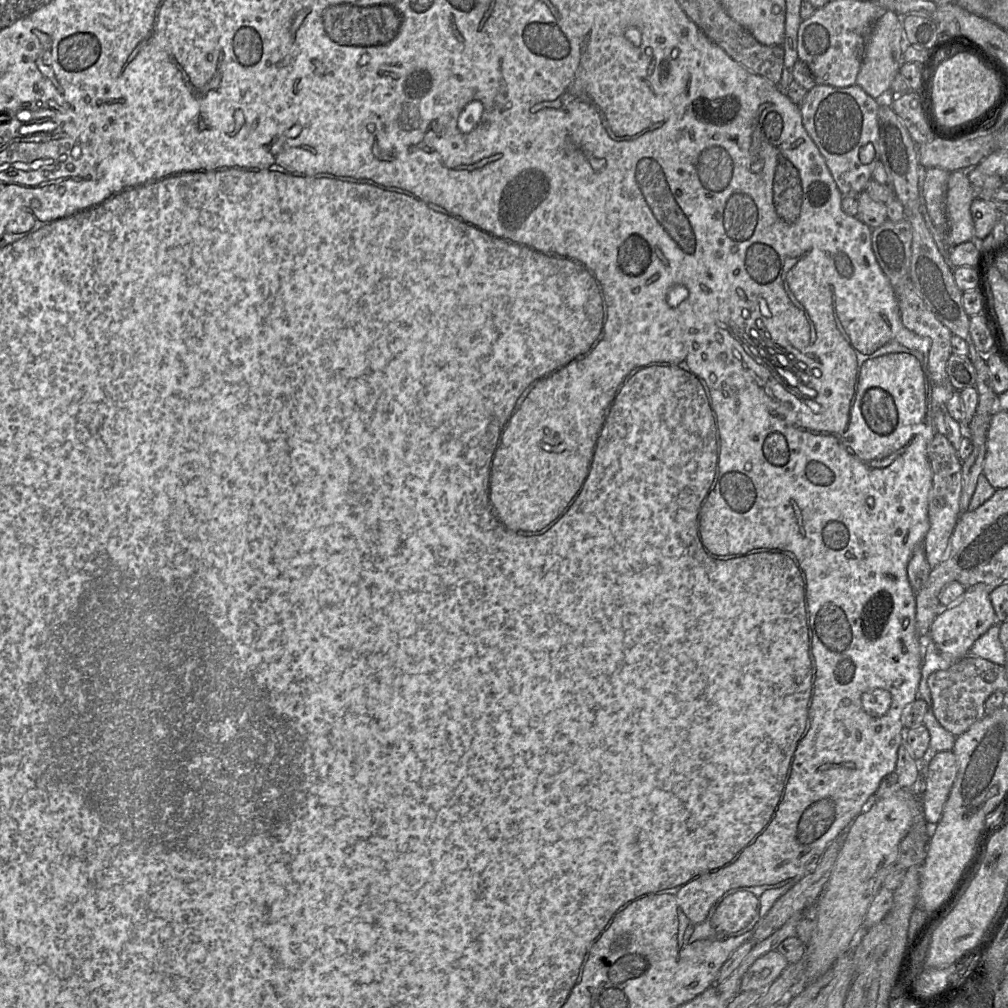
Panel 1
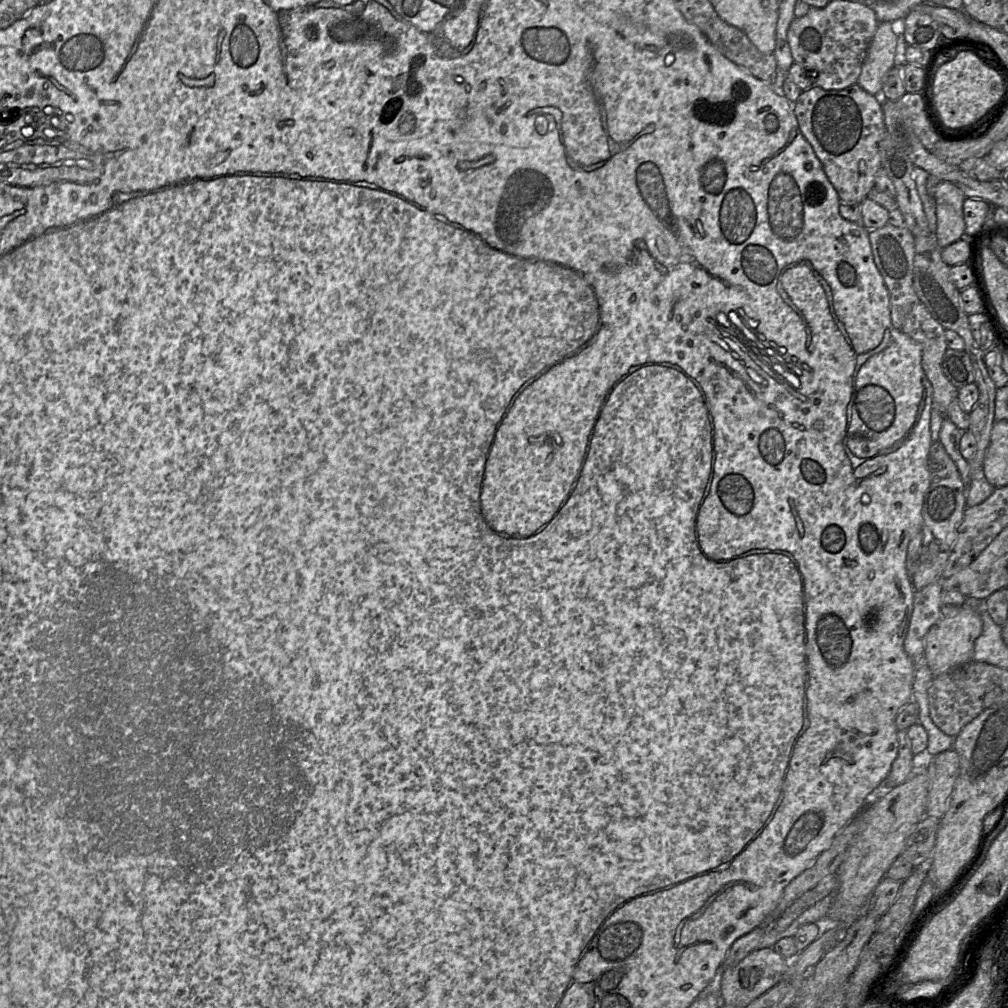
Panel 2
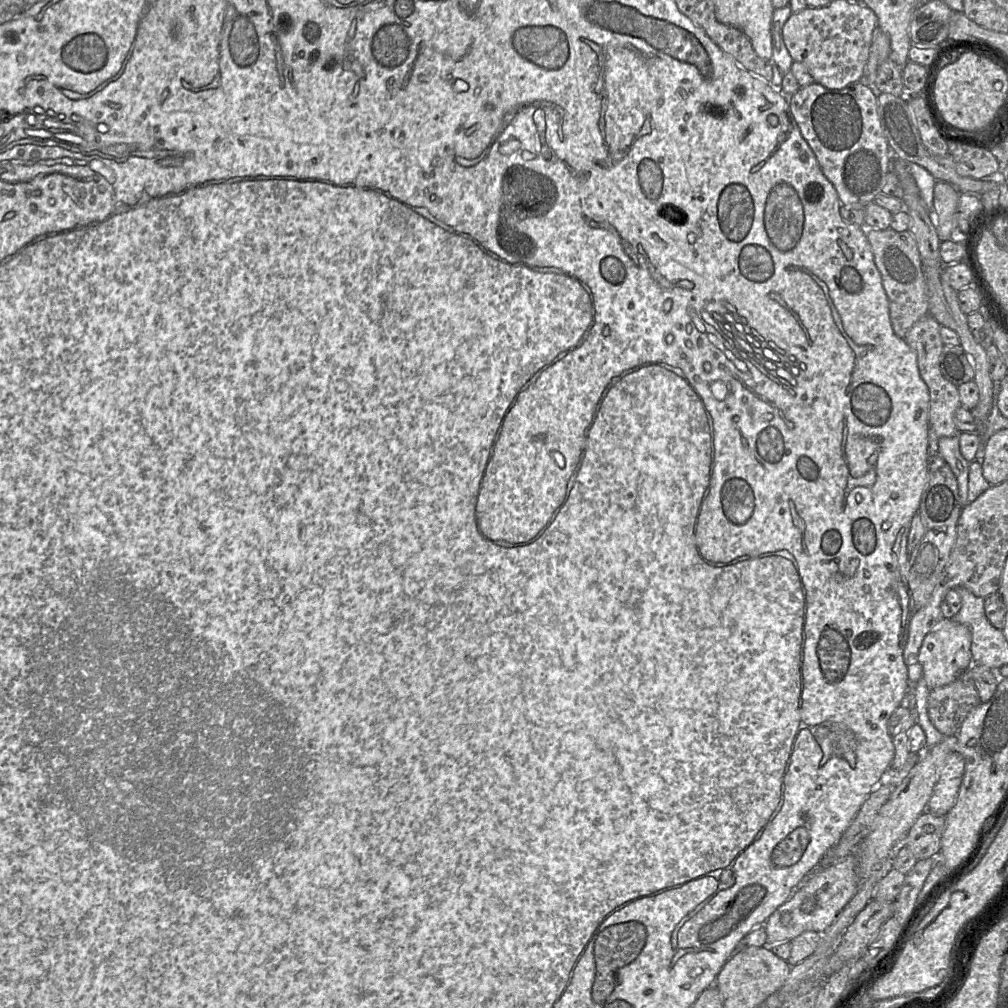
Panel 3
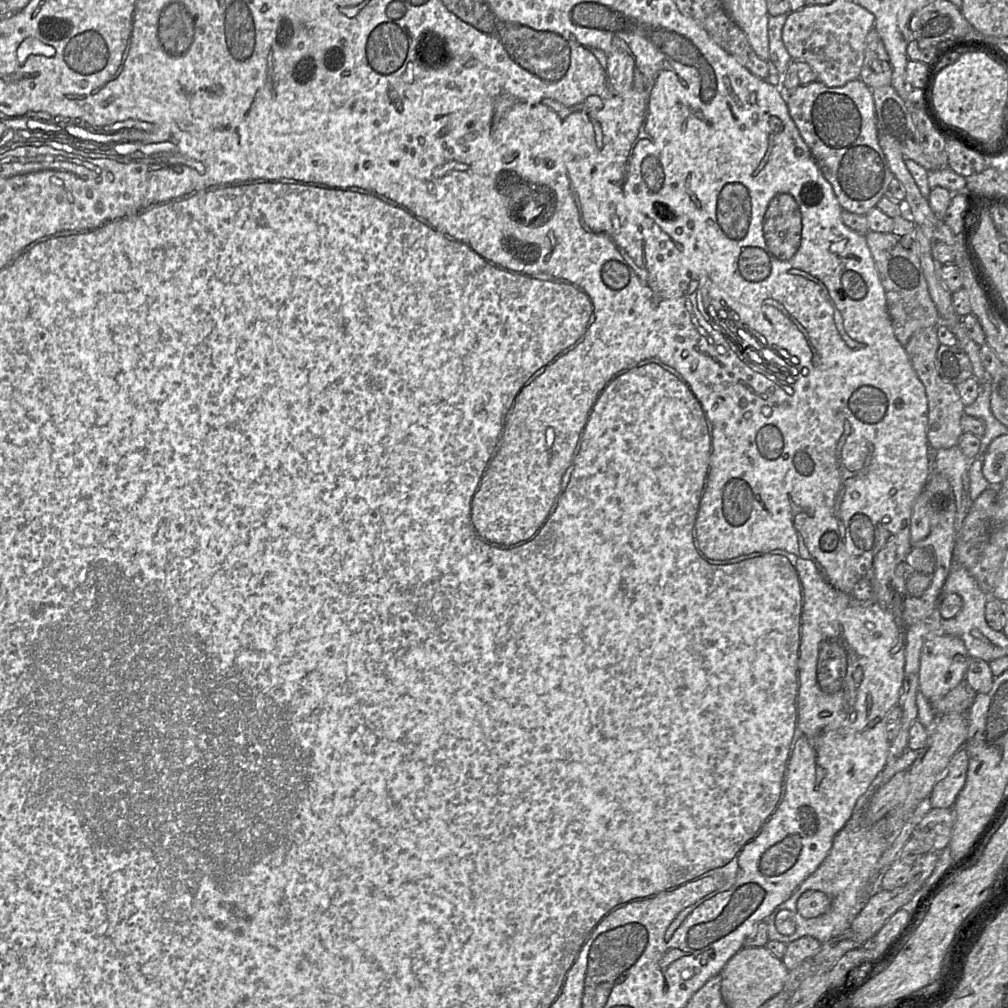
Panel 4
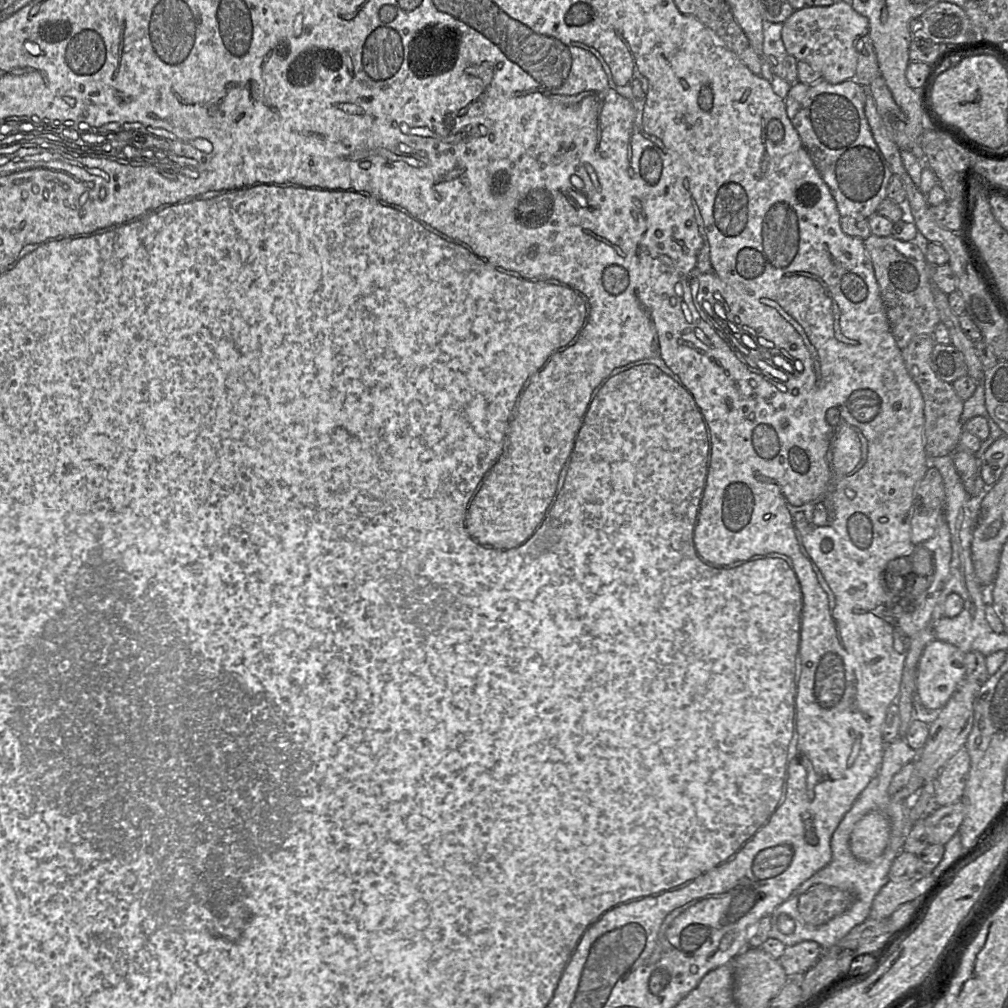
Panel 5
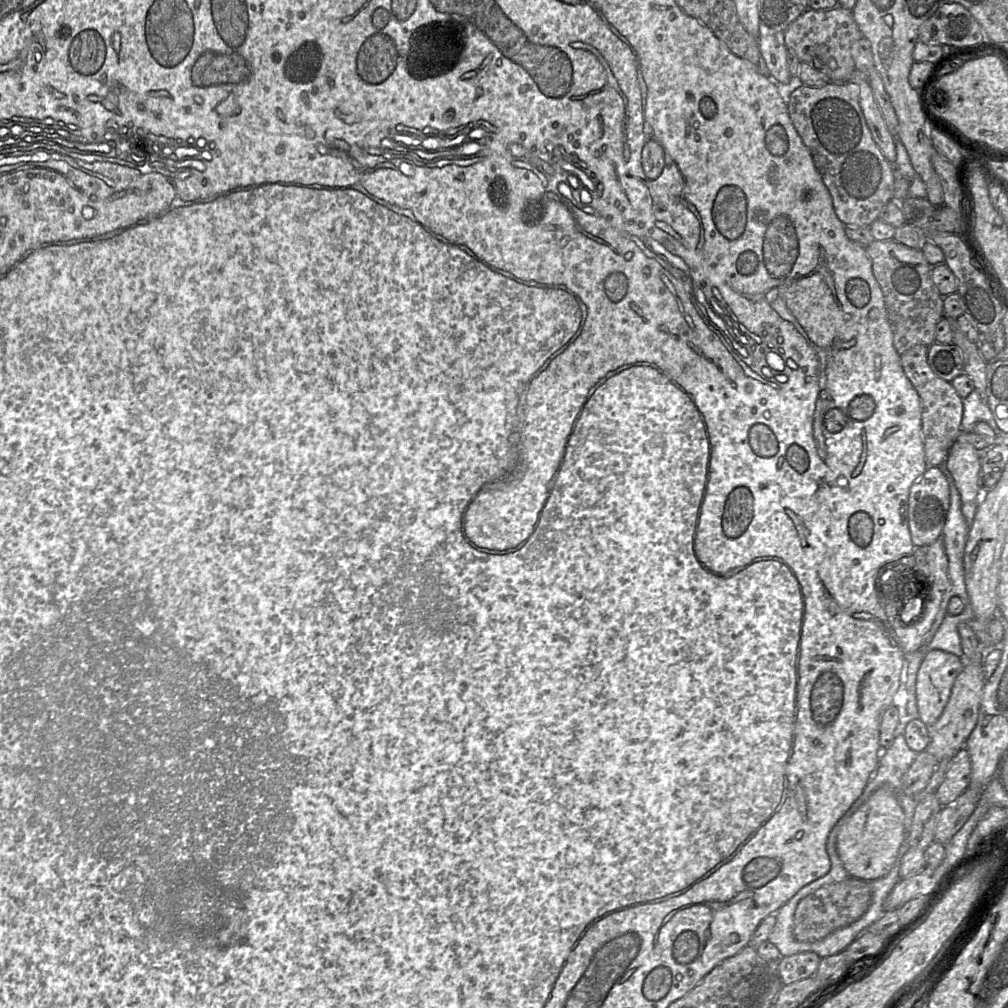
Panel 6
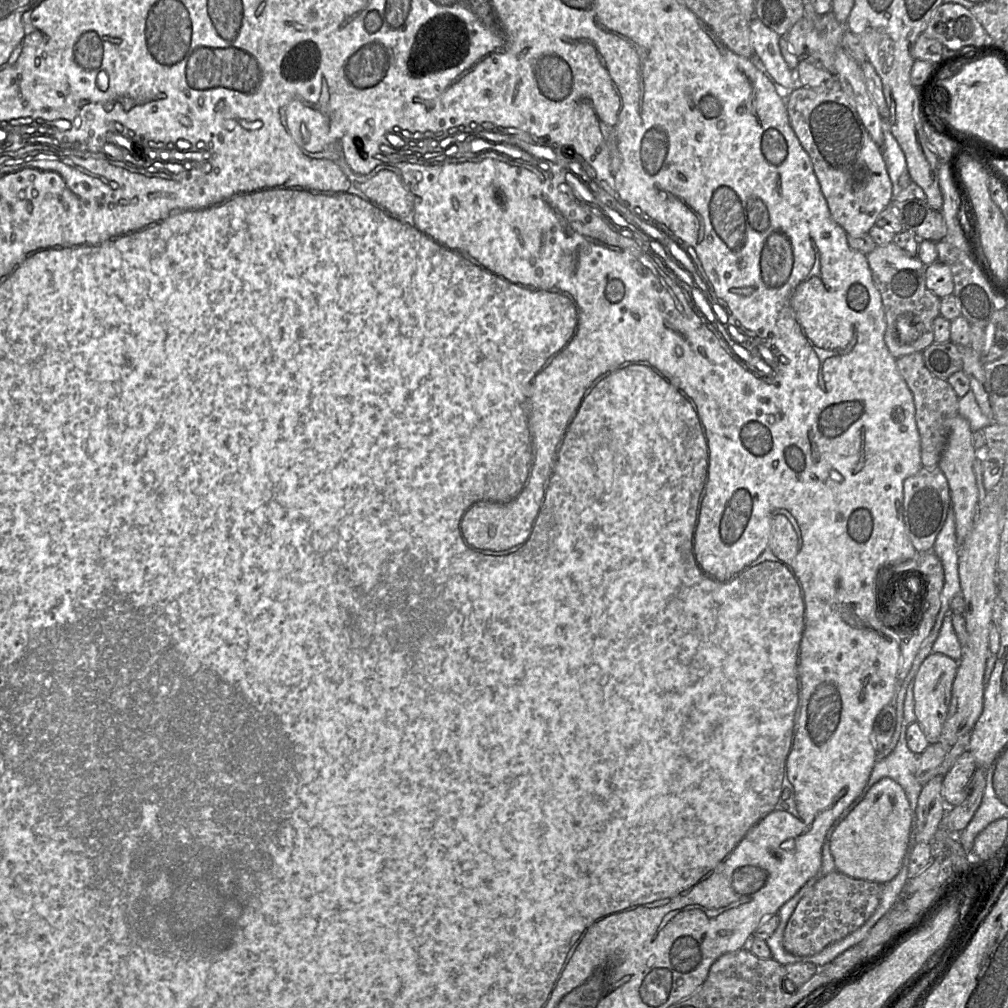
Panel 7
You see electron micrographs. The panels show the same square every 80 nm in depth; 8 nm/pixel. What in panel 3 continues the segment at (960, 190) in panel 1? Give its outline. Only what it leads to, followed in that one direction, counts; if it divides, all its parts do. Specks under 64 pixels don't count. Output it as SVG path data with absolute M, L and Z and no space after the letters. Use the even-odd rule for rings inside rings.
M936 181L933 191L933 211L930 220L941 242L950 240L957 228L956 211L960 192L951 184Z

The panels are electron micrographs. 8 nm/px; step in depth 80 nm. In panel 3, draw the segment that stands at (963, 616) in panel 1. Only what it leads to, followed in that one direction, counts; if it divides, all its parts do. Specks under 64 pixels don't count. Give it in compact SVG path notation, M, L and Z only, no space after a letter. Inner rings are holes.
M943 618L926 635L919 651L919 662L922 665L922 679L930 690L953 682L972 666L971 642L970 629L954 619Z

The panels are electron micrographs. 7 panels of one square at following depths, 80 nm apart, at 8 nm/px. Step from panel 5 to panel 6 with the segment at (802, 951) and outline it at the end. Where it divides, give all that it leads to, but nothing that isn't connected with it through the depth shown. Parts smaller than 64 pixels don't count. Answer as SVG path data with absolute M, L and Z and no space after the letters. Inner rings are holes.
M810 951L781 957L778 961L778 970L783 985L813 976L819 967L820 960L816 953Z

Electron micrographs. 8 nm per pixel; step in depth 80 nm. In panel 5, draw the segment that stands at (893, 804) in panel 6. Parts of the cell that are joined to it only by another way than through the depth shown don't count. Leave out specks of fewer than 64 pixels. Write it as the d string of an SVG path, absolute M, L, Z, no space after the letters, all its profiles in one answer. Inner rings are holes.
M870 812L855 824L849 840L850 850L858 860L871 862L883 853L889 837L889 820L879 812Z

